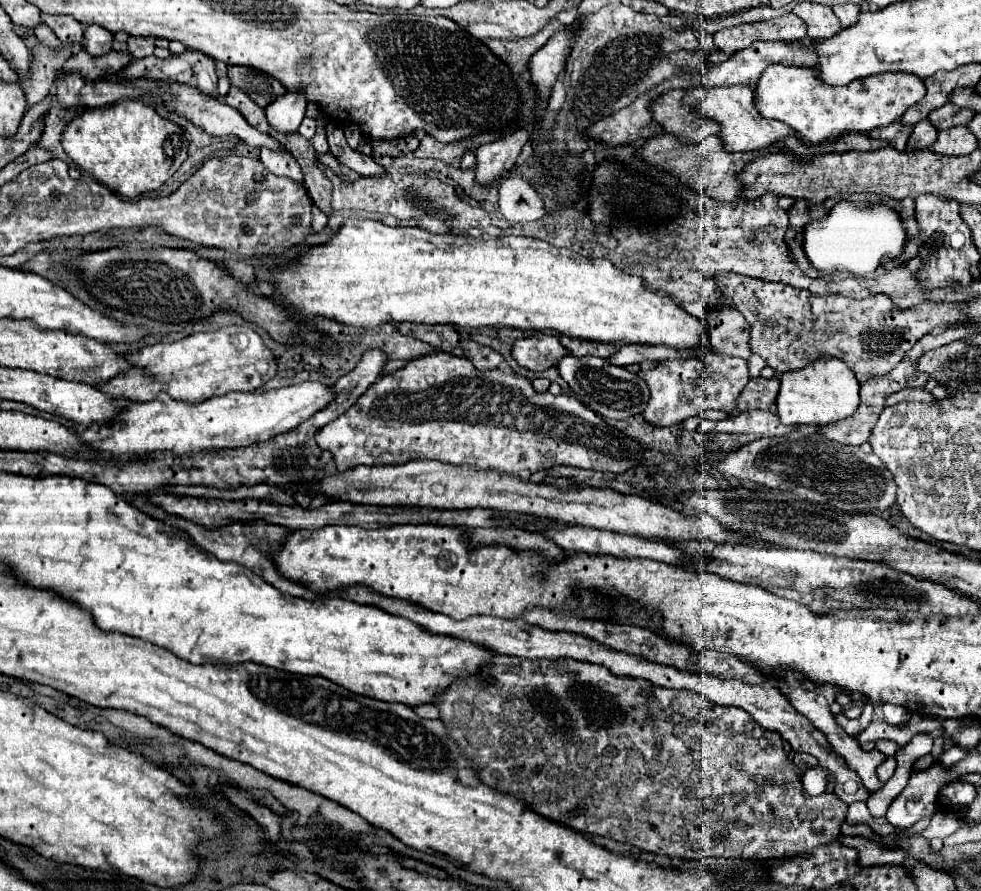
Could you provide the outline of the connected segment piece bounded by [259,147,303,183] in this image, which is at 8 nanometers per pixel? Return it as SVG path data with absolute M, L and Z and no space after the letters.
M263 147L259 159L275 175L289 177L295 183L303 183L303 171L301 171L299 163L295 161L295 157L289 151L271 151L271 149Z

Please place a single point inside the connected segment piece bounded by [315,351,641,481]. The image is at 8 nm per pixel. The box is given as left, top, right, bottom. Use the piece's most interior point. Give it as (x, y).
(438, 406)

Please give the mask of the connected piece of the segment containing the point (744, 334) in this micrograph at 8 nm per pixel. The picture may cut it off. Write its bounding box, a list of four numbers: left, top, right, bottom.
[707,305,751,359]

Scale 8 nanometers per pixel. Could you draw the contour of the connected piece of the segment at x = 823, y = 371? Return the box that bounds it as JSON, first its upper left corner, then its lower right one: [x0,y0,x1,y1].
[777,355,859,425]

